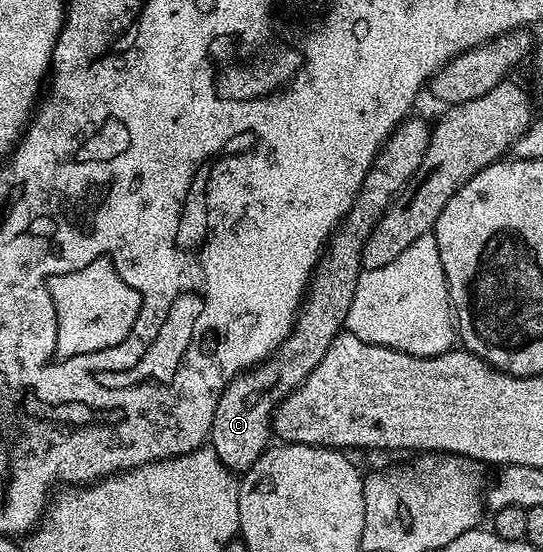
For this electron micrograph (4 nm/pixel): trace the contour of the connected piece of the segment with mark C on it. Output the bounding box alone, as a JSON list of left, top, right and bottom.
[208,119,432,474]

